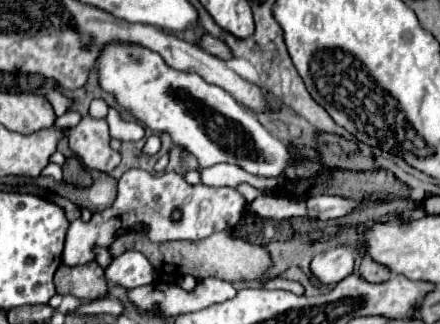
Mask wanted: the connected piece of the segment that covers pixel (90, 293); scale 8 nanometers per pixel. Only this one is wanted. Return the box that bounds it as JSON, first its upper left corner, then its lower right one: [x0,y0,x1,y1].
[55,261,107,301]

